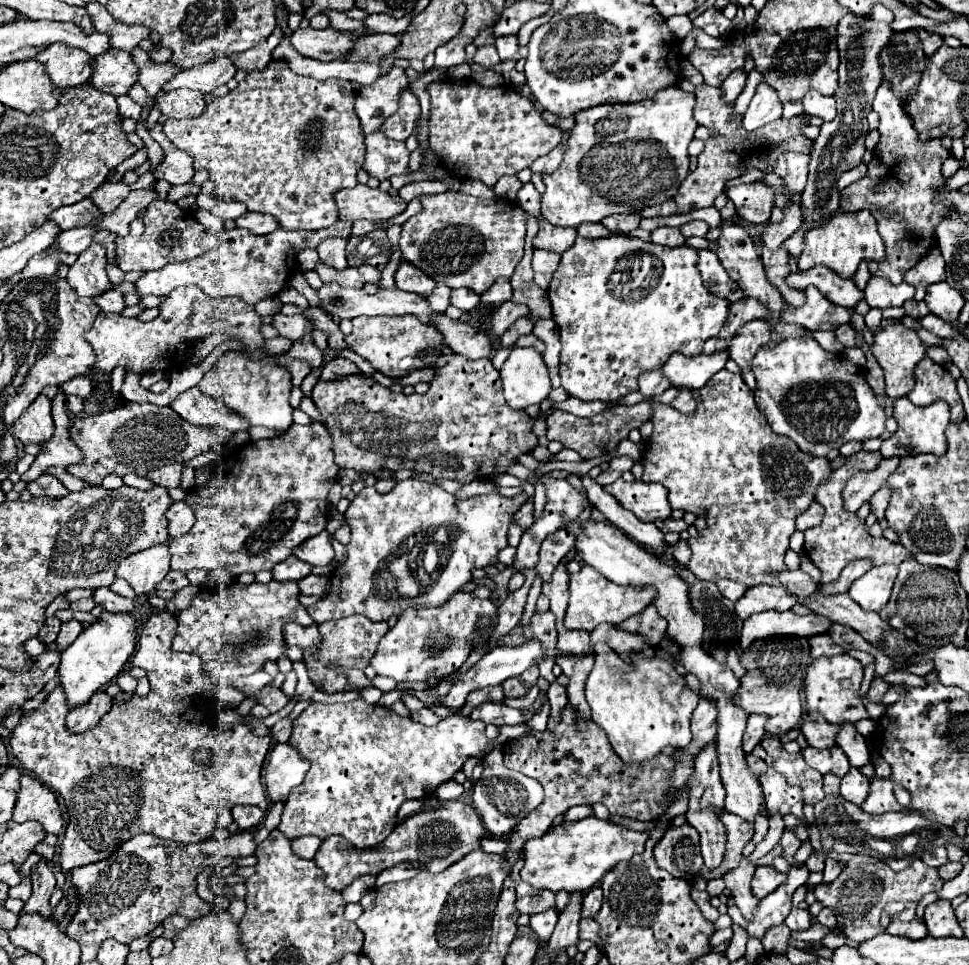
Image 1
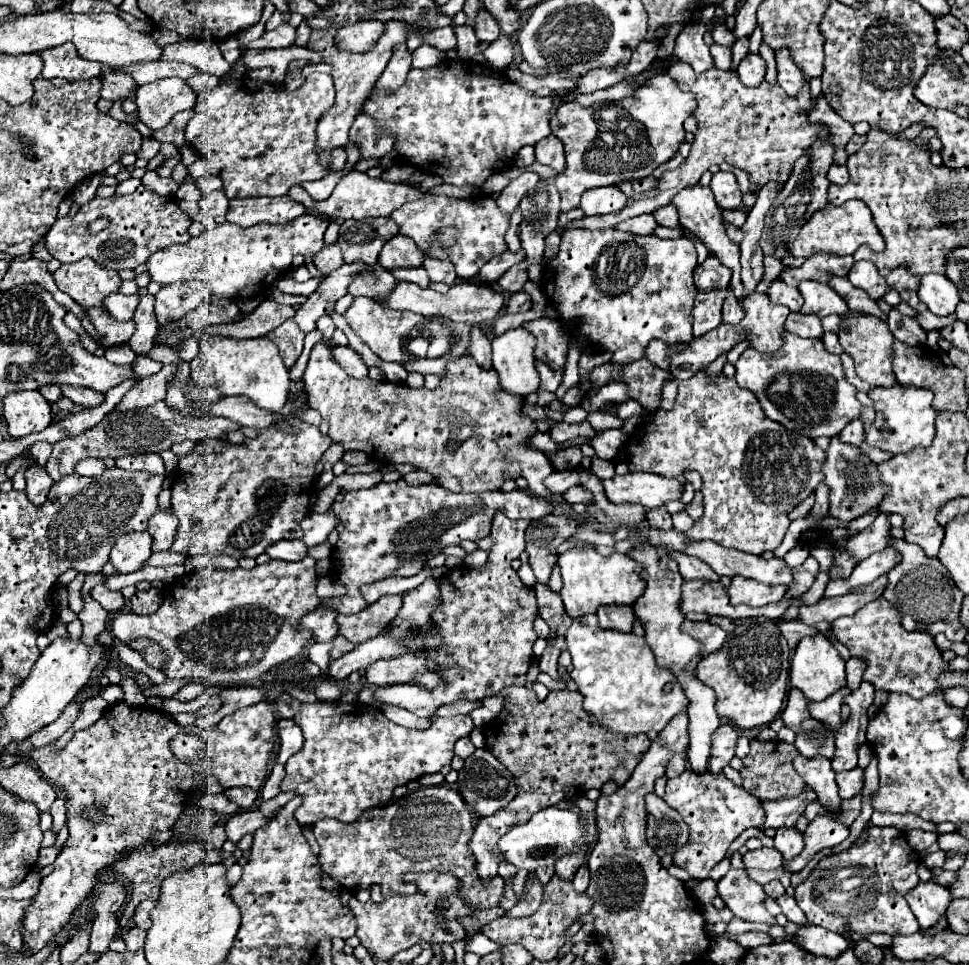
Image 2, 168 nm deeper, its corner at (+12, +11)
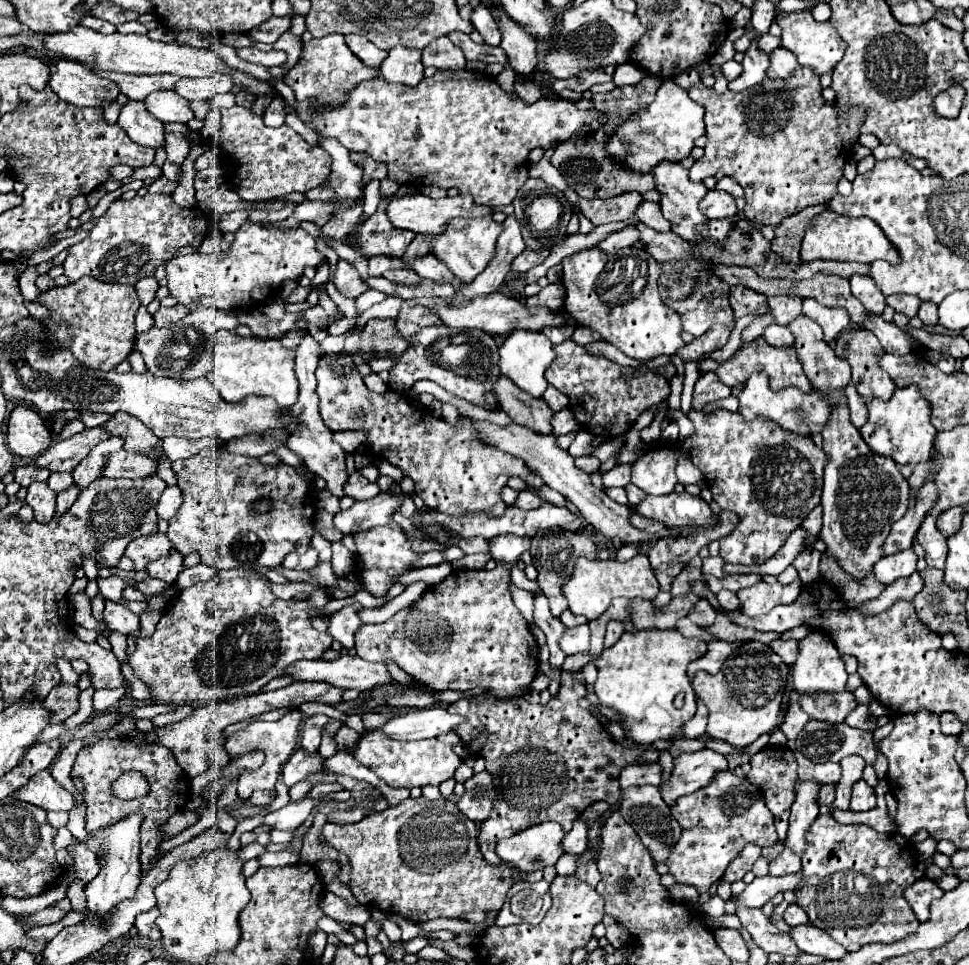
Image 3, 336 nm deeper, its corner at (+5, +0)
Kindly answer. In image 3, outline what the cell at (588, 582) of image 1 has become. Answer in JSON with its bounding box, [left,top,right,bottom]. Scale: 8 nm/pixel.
[563,555,659,621]

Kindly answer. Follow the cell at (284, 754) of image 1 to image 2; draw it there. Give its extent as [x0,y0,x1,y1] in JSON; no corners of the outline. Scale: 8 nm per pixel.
[276,718,302,764]

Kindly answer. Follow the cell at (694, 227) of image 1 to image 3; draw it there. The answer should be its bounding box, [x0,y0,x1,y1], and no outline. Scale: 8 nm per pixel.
[637,201,671,233]

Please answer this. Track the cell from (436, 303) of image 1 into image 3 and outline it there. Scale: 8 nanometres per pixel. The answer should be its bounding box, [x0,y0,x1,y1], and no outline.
[383,269,421,287]

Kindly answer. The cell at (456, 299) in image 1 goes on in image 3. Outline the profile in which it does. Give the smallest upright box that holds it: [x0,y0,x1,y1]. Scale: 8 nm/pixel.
[413,255,455,285]

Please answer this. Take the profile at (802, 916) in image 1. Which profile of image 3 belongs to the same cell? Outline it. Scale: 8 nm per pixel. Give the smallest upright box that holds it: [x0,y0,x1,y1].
[783,905,809,927]

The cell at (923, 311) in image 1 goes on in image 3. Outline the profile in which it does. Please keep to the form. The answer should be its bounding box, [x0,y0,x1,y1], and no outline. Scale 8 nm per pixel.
[917,303,937,325]

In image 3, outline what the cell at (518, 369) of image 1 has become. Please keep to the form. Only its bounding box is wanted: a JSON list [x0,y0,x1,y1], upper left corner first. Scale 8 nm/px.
[499,329,553,397]

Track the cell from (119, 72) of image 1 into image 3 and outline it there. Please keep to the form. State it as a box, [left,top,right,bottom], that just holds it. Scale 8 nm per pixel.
[119,101,165,147]

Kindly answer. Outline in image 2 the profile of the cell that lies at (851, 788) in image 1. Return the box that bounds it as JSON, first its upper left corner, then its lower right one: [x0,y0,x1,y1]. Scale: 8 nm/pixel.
[836,768,864,800]

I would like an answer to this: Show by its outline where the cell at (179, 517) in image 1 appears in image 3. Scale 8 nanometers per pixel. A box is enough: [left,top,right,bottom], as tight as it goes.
[147,549,183,583]

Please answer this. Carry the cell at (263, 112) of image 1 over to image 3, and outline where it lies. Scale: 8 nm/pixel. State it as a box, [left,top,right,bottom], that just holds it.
[217,107,329,201]

